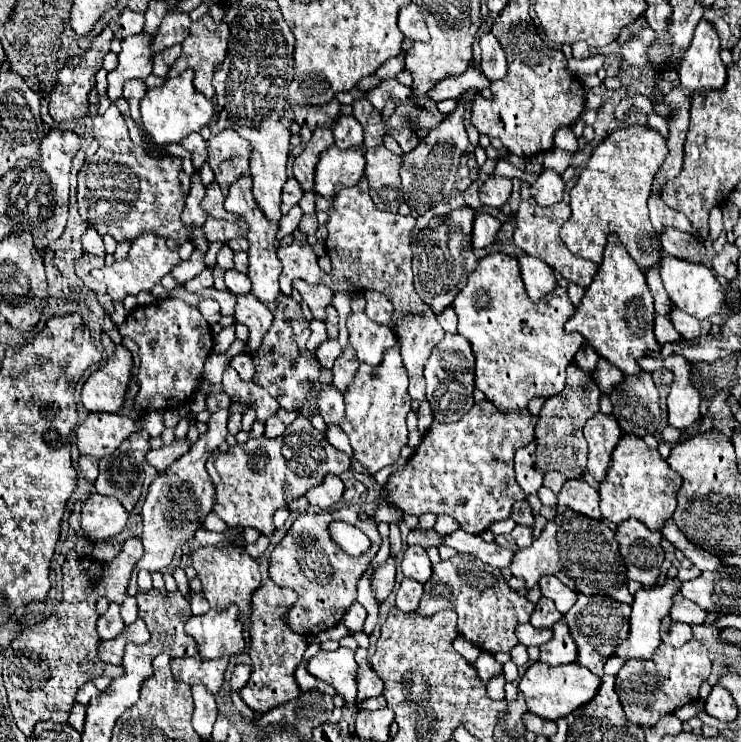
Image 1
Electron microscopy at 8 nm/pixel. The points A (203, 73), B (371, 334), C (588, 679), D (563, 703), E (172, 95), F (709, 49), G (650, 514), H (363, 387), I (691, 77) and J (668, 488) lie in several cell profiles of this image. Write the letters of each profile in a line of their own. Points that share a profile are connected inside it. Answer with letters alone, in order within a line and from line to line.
A
B
C D
E
F I
G J
H

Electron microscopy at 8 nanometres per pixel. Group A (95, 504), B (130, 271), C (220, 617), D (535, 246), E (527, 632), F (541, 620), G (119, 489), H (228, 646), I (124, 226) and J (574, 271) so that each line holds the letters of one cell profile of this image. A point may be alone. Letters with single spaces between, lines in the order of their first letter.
A
B
C H
D J
E
F
G
I

